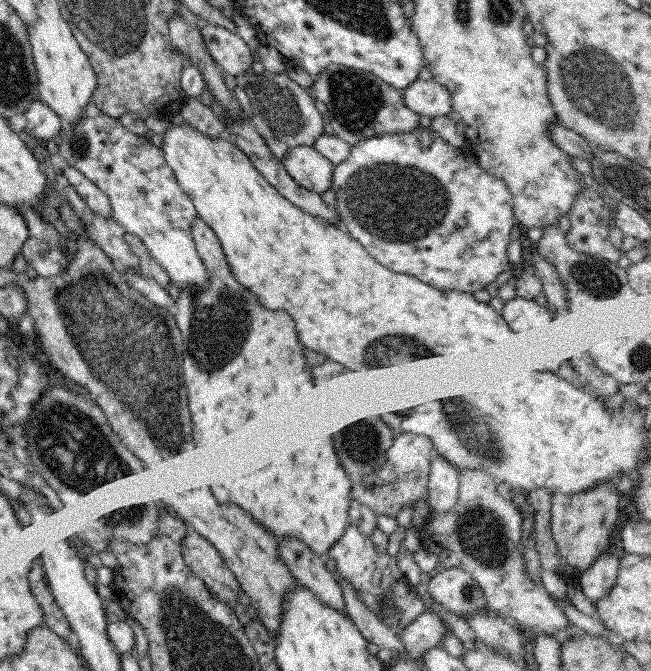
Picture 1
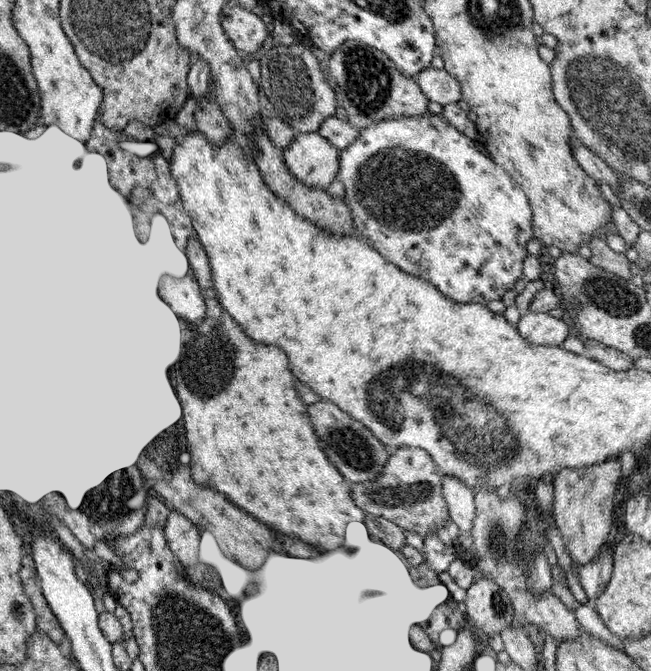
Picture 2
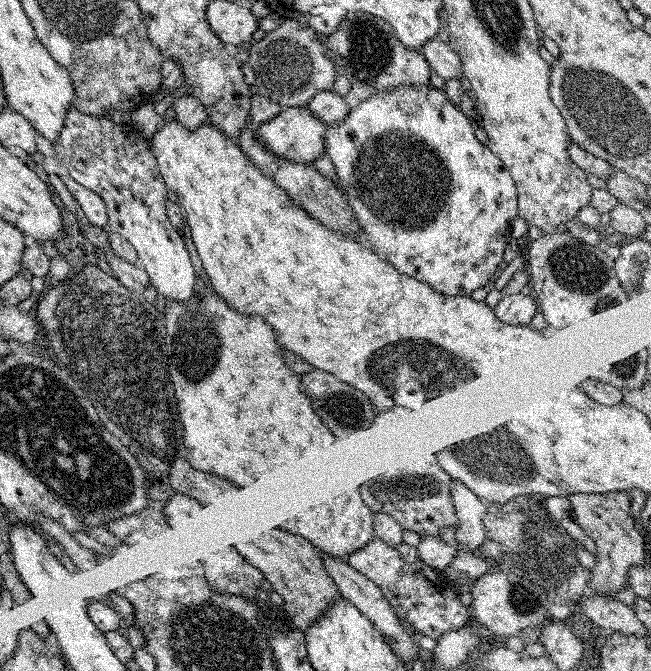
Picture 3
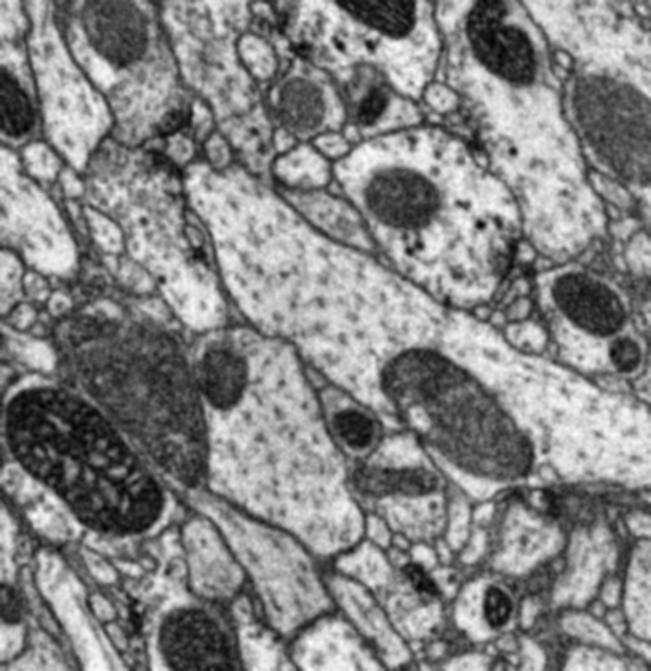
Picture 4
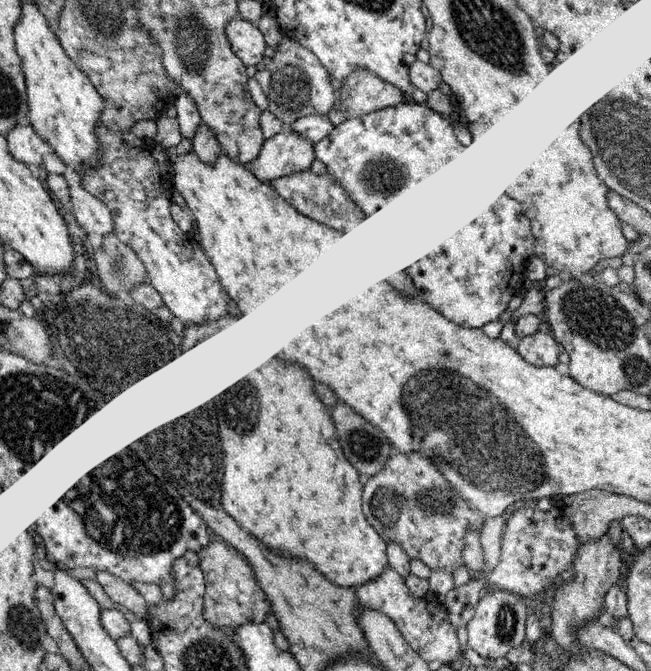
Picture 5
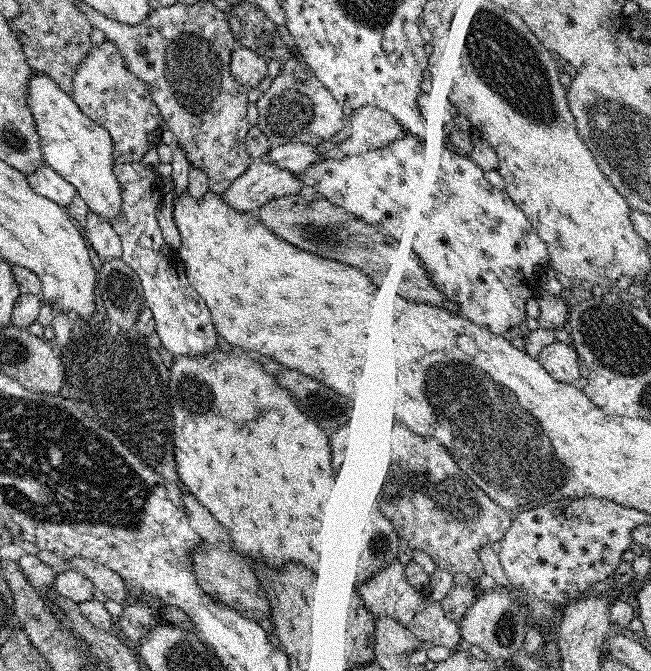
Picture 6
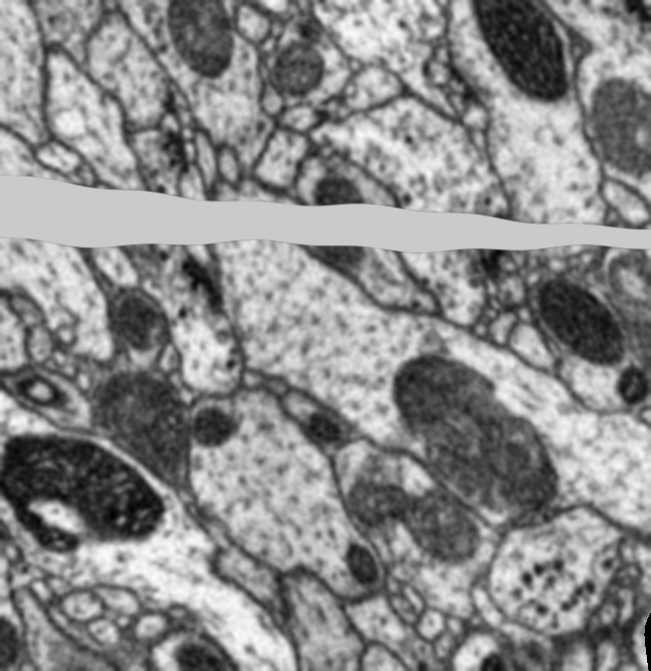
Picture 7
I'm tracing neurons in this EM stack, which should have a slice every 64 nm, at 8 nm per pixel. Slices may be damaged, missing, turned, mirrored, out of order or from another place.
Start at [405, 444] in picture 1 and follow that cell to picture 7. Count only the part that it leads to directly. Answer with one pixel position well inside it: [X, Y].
[416, 533]

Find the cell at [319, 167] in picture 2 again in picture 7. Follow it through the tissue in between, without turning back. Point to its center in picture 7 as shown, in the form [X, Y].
[279, 166]

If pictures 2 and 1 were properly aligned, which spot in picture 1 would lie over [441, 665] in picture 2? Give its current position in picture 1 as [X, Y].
[399, 655]

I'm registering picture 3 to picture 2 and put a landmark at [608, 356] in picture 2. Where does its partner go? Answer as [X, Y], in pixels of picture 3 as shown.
[587, 383]

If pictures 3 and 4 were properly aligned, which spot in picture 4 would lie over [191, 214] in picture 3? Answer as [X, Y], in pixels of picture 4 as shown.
[216, 240]

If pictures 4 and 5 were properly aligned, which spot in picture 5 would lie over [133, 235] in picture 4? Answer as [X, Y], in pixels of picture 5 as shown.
[117, 214]

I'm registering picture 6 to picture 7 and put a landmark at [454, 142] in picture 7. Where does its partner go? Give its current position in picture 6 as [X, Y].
[472, 188]

